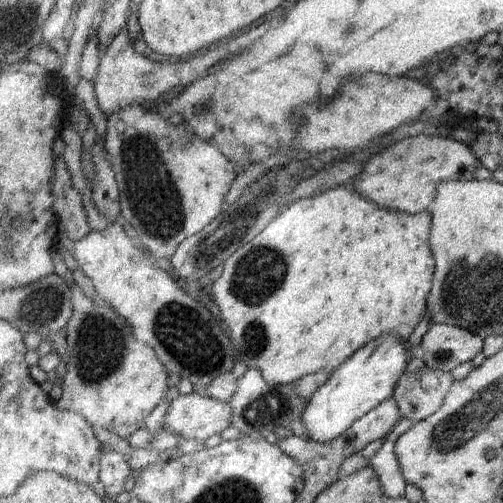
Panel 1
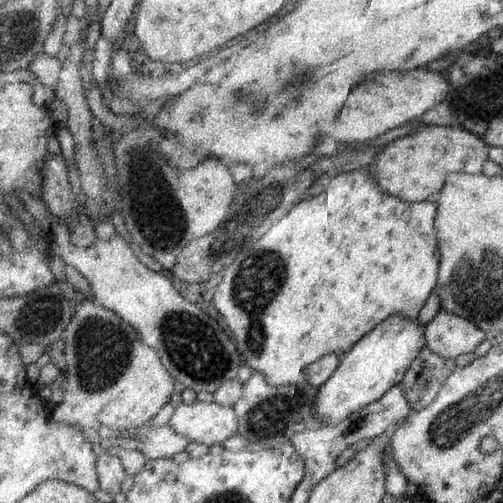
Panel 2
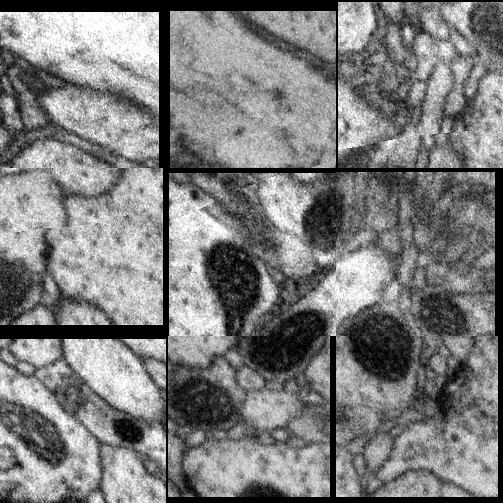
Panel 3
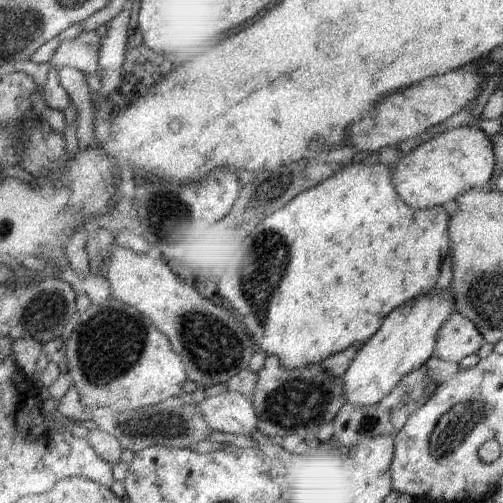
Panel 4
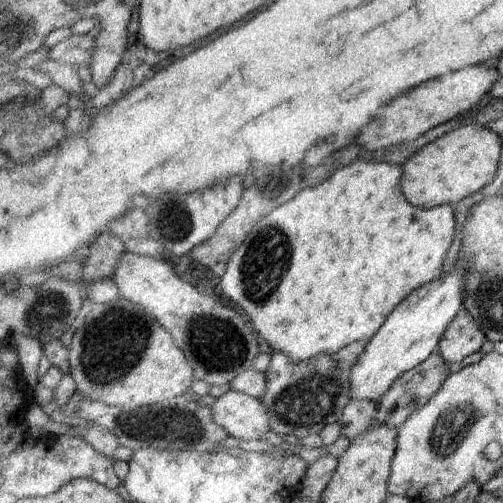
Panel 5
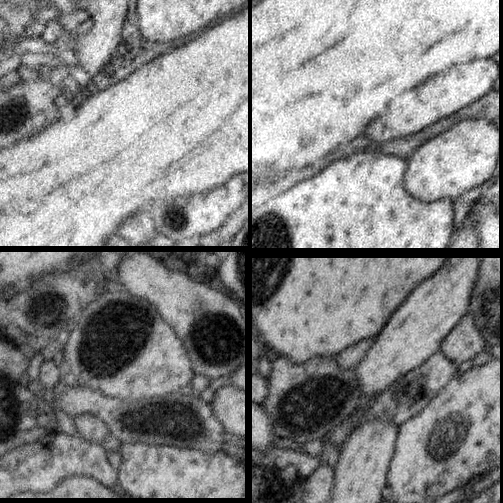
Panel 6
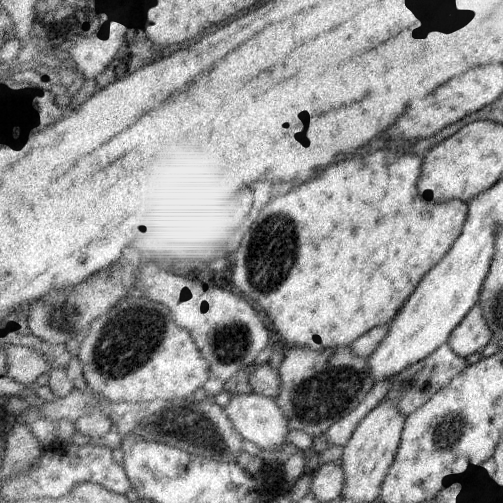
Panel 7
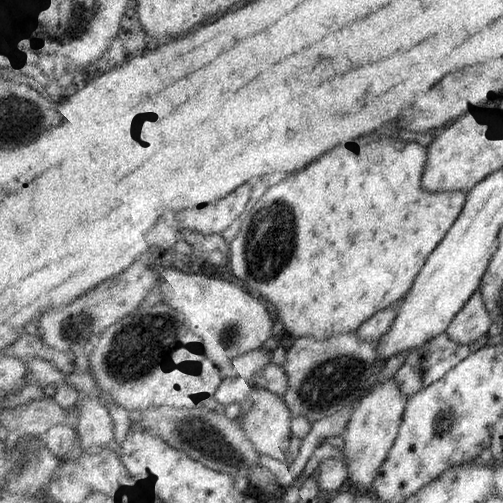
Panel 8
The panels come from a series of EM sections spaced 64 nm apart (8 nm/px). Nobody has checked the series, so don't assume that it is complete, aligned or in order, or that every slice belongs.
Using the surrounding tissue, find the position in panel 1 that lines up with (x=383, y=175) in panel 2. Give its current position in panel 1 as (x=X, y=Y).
(x=382, y=183)

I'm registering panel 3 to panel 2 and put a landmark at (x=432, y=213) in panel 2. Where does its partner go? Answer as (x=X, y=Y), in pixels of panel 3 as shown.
(x=75, y=208)

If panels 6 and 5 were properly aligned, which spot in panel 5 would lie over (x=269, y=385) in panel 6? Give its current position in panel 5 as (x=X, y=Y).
(x=273, y=379)

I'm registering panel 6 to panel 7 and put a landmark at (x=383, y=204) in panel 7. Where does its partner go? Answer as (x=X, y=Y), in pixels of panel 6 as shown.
(x=379, y=200)

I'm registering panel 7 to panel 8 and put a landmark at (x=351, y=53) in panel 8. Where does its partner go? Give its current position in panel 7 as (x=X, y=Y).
(x=356, y=60)

